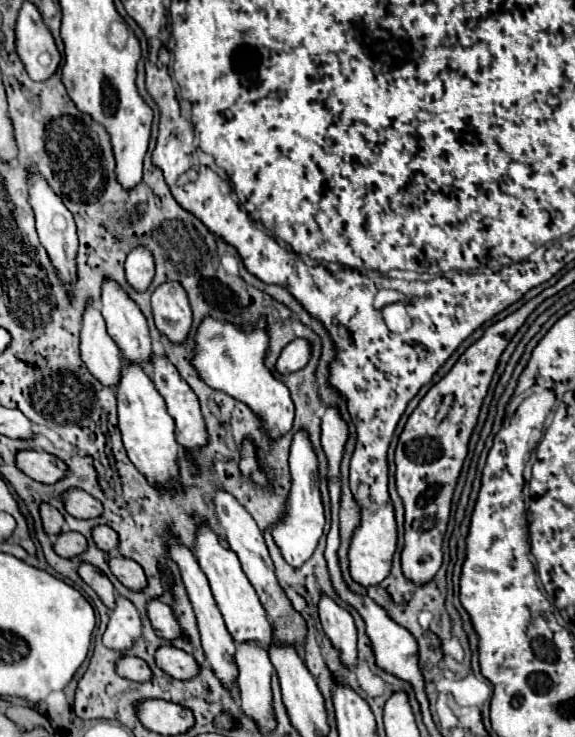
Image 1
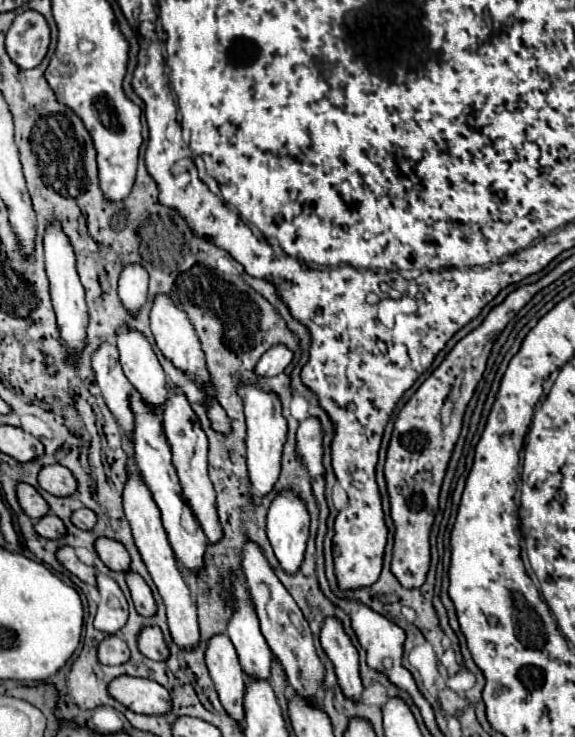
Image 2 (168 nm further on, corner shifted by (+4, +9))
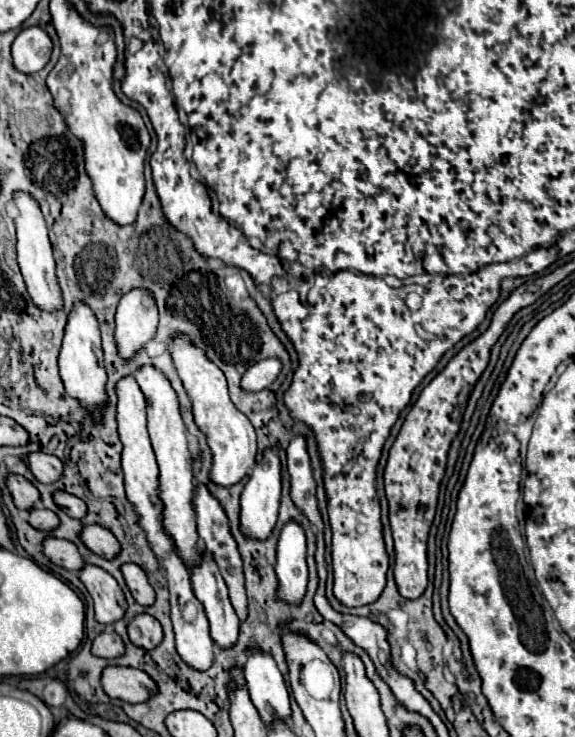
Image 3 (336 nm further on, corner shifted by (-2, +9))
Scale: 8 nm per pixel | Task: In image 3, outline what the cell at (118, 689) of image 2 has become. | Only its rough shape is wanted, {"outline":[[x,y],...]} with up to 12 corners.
{"outline":[[107,667],[101,683],[111,699],[143,703],[155,681],[133,667]]}

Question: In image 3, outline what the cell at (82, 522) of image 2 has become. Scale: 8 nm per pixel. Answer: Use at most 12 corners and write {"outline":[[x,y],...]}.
{"outline":[[65,491],[55,493],[55,503],[75,519],[87,515],[87,505]]}

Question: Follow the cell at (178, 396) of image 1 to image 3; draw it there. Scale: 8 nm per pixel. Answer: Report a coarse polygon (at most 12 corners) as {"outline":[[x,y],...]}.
{"outline":[[195,487],[197,533],[247,617],[241,555],[219,501]]}

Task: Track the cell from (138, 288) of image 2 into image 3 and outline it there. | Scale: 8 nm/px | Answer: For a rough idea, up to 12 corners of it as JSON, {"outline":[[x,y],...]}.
{"outline":[[149,289],[123,293],[115,315],[121,357],[151,341],[157,305]]}

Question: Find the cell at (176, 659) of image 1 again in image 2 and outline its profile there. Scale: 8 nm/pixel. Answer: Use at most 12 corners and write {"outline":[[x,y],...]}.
{"outline":[[143,627],[139,651],[153,661],[165,661],[169,649],[159,627]]}

